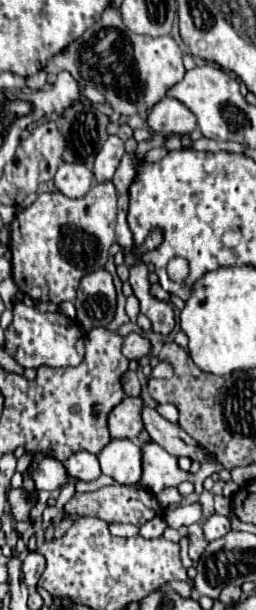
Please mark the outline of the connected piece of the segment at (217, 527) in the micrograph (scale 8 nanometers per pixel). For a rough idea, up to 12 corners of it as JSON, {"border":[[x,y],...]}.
{"border":[[212,515],[204,521],[204,537],[220,539],[230,531],[224,515]]}

